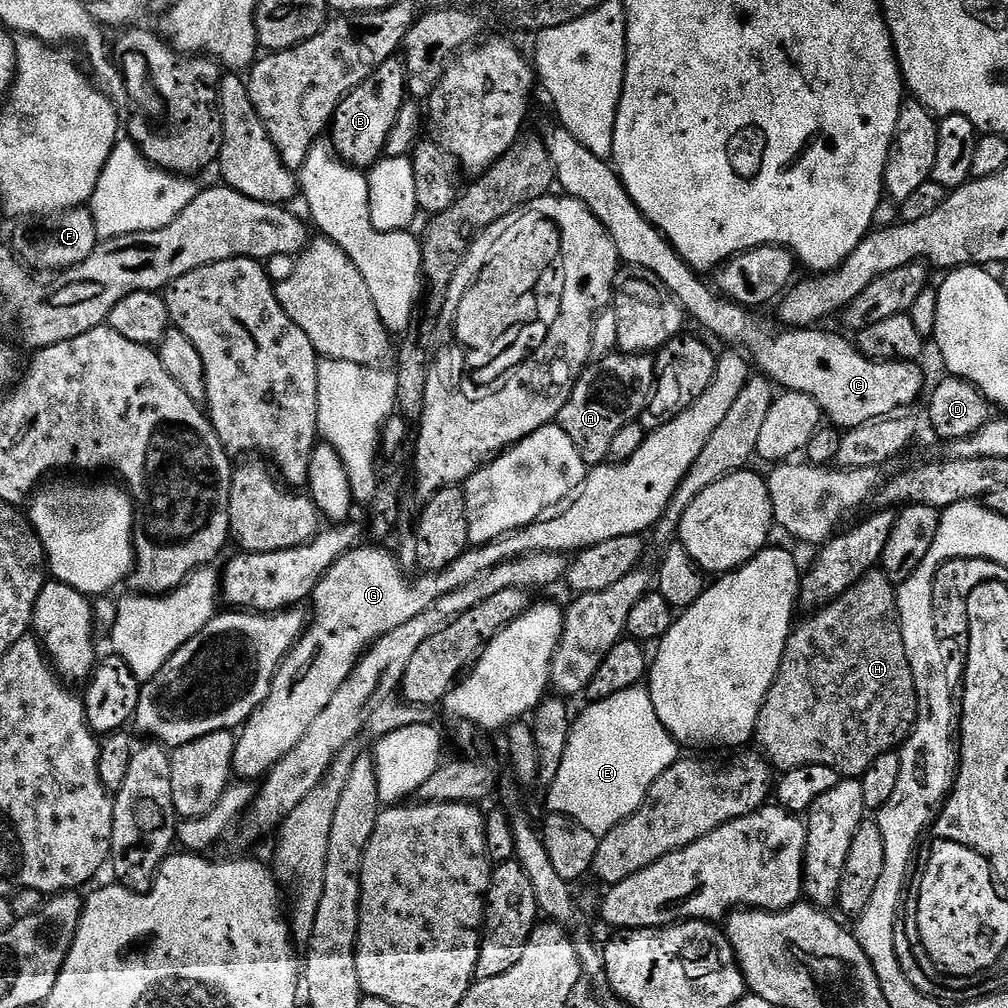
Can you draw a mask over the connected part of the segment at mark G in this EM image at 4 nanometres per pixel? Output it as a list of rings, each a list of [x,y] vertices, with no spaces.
[[[740,350],[728,351],[732,352],[726,353],[725,356],[721,355],[717,359],[716,373],[710,382],[710,386],[706,386],[702,398],[698,398],[693,404],[686,406],[686,410],[682,410],[682,414],[678,414],[670,422],[651,429],[645,435],[642,446],[638,446],[638,450],[634,450],[630,459],[595,465],[585,475],[582,487],[575,493],[574,499],[567,505],[569,508],[565,512],[557,511],[552,514],[557,514],[557,516],[549,515],[547,518],[541,518],[535,524],[527,524],[526,527],[518,529],[517,532],[510,532],[507,536],[499,536],[497,540],[492,540],[488,544],[469,547],[468,551],[462,554],[462,558],[458,558],[456,562],[446,566],[446,570],[420,574],[415,578],[400,568],[400,561],[391,551],[388,553],[384,549],[387,547],[384,546],[372,546],[376,548],[357,546],[351,548],[342,558],[338,558],[338,562],[334,562],[334,566],[330,566],[330,570],[313,590],[310,605],[312,604],[316,613],[311,613],[310,623],[304,629],[304,635],[288,651],[287,658],[280,663],[280,669],[276,672],[270,694],[264,699],[262,706],[254,710],[254,714],[247,724],[239,729],[236,736],[234,758],[232,759],[235,775],[240,778],[252,778],[248,776],[266,777],[273,766],[280,759],[286,757],[286,754],[293,750],[294,746],[305,737],[306,730],[310,729],[314,723],[314,718],[329,705],[335,692],[346,682],[346,678],[350,678],[354,666],[360,661],[360,657],[371,648],[375,640],[382,638],[382,634],[390,634],[390,630],[395,630],[397,626],[403,626],[404,623],[410,622],[410,618],[418,618],[418,614],[422,614],[422,610],[434,606],[434,602],[438,602],[438,598],[458,590],[466,582],[478,578],[478,574],[482,574],[502,562],[512,560],[515,556],[525,556],[531,552],[572,554],[577,550],[591,548],[594,544],[606,542],[610,538],[638,536],[647,533],[647,528],[648,531],[655,529],[656,523],[660,521],[666,506],[670,502],[670,498],[674,498],[674,492],[678,490],[678,486],[686,478],[688,471],[694,466],[694,462],[698,462],[698,454],[702,454],[706,442],[710,442],[710,434],[714,434],[714,430],[718,430],[720,423],[726,419],[726,413],[732,409],[734,402],[738,399],[738,393],[742,391],[742,386],[746,386],[750,375],[750,364],[745,353]]]

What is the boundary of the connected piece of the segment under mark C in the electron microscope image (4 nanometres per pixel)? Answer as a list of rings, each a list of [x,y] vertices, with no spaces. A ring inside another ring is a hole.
[[[555,126],[548,133],[543,133],[544,148],[552,156],[552,170],[556,173],[556,184],[567,195],[574,196],[586,204],[597,218],[597,222],[605,226],[610,238],[614,240],[621,261],[632,268],[644,268],[647,272],[653,272],[660,279],[661,285],[667,288],[683,306],[685,313],[692,316],[708,332],[713,332],[720,340],[729,340],[729,345],[739,346],[750,357],[751,363],[756,364],[761,373],[767,376],[773,384],[789,392],[801,392],[812,396],[814,402],[820,407],[821,413],[828,416],[833,425],[841,430],[857,428],[871,420],[877,420],[883,416],[891,416],[897,410],[904,410],[907,404],[912,404],[920,396],[924,388],[924,376],[920,373],[920,364],[907,360],[872,360],[864,355],[855,343],[852,344],[844,336],[836,332],[819,332],[819,327],[811,328],[793,327],[791,330],[781,329],[775,323],[763,320],[760,314],[749,310],[743,304],[737,304],[727,298],[722,298],[721,293],[715,287],[703,284],[701,277],[695,268],[692,268],[684,259],[676,253],[676,247],[665,238],[663,232],[656,228],[638,210],[638,206],[630,198],[628,191],[624,189],[624,183],[620,181],[615,167],[608,160],[598,158],[598,154],[590,154],[574,134],[570,134],[562,126]]]

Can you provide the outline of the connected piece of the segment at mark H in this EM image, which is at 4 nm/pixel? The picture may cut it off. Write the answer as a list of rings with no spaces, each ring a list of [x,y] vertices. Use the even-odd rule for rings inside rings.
[[[882,570],[867,572],[857,584],[850,586],[850,590],[846,590],[839,598],[819,609],[815,614],[809,615],[812,617],[801,628],[799,625],[788,637],[788,644],[784,647],[784,657],[780,663],[780,673],[777,674],[776,681],[764,700],[754,733],[755,743],[761,744],[759,747],[763,755],[767,756],[777,769],[787,770],[807,764],[817,764],[818,766],[834,766],[834,770],[838,770],[841,777],[859,778],[866,770],[870,770],[870,762],[882,758],[882,754],[897,751],[908,739],[909,734],[916,729],[916,719],[921,715],[920,699],[916,693],[916,679],[910,670],[910,662],[906,658],[906,642],[902,642],[900,615],[896,609],[896,590],[897,585],[893,584]]]

